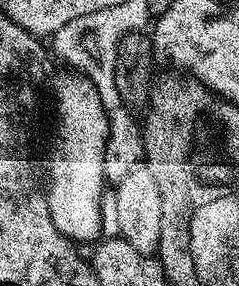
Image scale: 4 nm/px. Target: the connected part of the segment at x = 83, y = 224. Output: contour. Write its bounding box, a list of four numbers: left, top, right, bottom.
[47,74,109,242]

